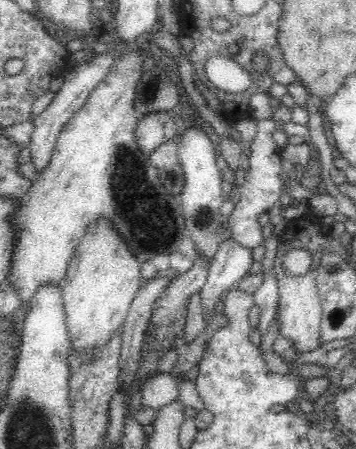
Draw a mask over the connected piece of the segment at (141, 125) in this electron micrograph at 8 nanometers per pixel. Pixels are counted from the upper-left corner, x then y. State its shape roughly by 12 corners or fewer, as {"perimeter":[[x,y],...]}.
{"perimeter":[[168,112],[138,120],[135,138],[148,156],[163,143],[178,138]]}

